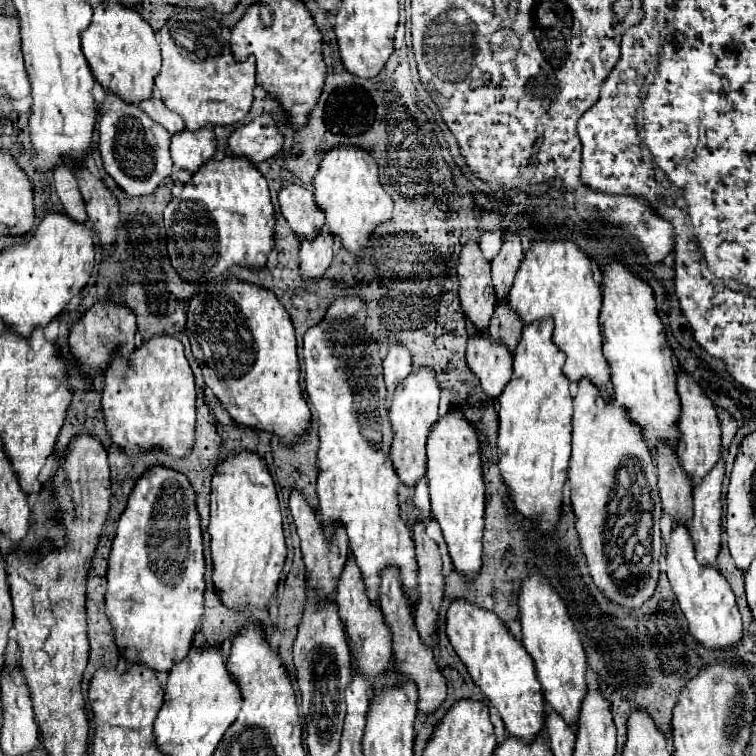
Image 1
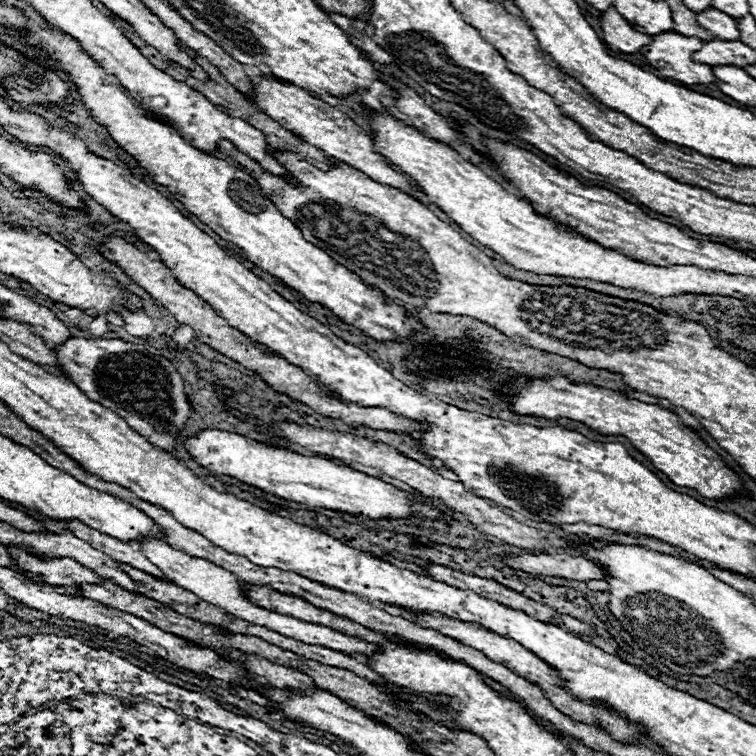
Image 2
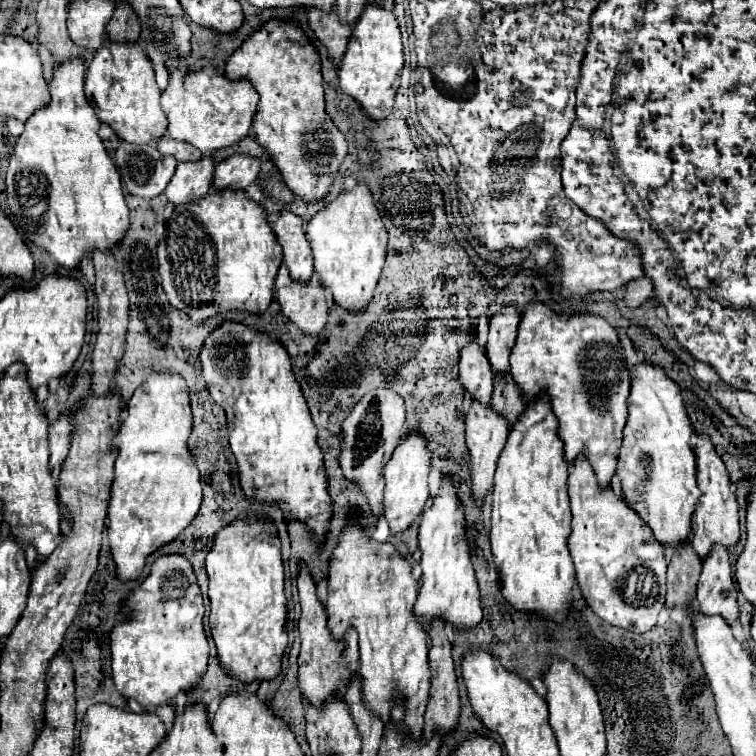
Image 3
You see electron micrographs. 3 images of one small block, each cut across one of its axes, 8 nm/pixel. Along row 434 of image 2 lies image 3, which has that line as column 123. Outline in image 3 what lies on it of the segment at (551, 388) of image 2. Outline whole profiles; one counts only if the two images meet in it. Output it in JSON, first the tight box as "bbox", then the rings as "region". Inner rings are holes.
{"bbox":[110,554,208,708],"region":[[[168,554],[160,556],[154,566],[150,576],[142,582],[140,588],[136,588],[128,604],[124,608],[130,610],[130,618],[122,614],[120,622],[114,626],[110,634],[110,650],[112,650],[112,678],[116,684],[116,690],[126,698],[126,700],[136,700],[144,708],[158,708],[164,704],[176,706],[176,696],[178,692],[190,692],[194,690],[206,668],[208,668],[208,640],[204,634],[202,626],[202,616],[204,616],[204,604],[200,596],[200,588],[196,584],[194,570],[188,562],[186,556],[180,554]]]}

